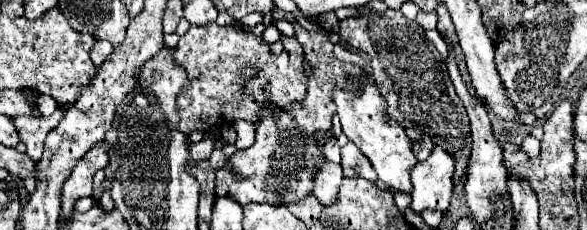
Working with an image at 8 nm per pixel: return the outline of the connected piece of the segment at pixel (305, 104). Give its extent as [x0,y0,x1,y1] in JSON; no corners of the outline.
[216,18,364,206]

